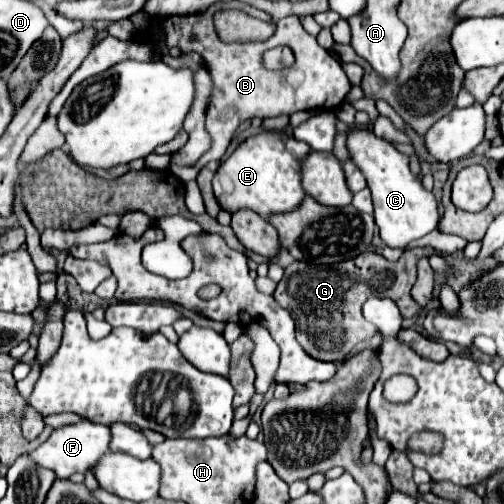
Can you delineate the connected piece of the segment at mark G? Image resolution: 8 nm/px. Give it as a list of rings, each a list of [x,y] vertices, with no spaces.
[[[424,246],[424,248],[410,248],[408,252],[404,252],[400,256],[398,262],[388,262],[384,256],[376,254],[376,252],[364,252],[360,256],[356,256],[354,260],[346,260],[334,266],[316,266],[316,264],[308,264],[308,262],[292,262],[286,270],[284,270],[284,278],[278,282],[278,290],[274,292],[274,298],[280,300],[280,306],[286,306],[286,310],[290,310],[298,322],[296,334],[314,334],[314,358],[316,360],[326,360],[326,362],[340,362],[346,360],[348,354],[352,352],[354,346],[358,346],[364,340],[370,340],[372,336],[378,334],[376,326],[370,326],[364,316],[362,316],[362,304],[368,298],[390,298],[396,300],[396,304],[400,306],[400,314],[402,318],[414,318],[422,308],[420,304],[410,296],[410,290],[416,282],[416,264],[420,258],[430,258],[430,256],[440,256],[438,250],[434,250],[432,246]]]

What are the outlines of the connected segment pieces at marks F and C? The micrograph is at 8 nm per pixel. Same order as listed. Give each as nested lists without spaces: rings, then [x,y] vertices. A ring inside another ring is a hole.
[[[78,422],[78,424],[70,424],[70,426],[62,426],[56,428],[52,432],[52,436],[34,452],[28,454],[30,460],[34,460],[34,464],[48,468],[56,474],[56,478],[68,478],[76,472],[86,472],[92,470],[96,466],[96,462],[100,460],[100,456],[110,452],[110,426],[104,424],[94,424],[94,422]]]
[[[352,128],[348,134],[348,150],[350,158],[362,170],[362,174],[366,174],[374,200],[374,220],[386,246],[406,250],[412,240],[422,238],[438,226],[438,200],[432,190],[426,190],[422,186],[420,176],[412,174],[406,154],[400,154],[390,142],[376,138],[370,130],[356,128]]]

